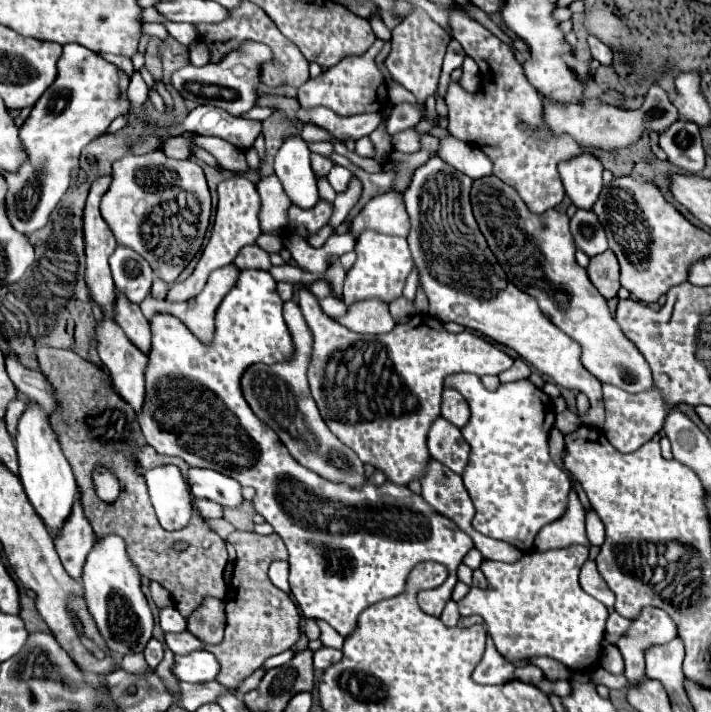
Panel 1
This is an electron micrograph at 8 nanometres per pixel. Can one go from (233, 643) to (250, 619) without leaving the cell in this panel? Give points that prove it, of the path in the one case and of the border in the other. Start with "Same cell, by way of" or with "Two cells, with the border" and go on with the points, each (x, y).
Same cell, by way of (243, 630)

